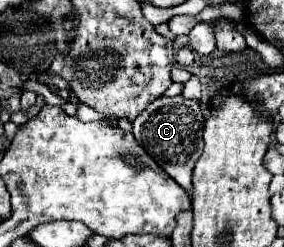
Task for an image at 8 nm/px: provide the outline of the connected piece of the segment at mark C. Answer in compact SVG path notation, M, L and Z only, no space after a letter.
M160 96L150 102L146 110L132 122L136 142L184 188L192 190L192 168L202 154L202 130L206 122L206 110L198 100L186 100L184 96L168 98Z

